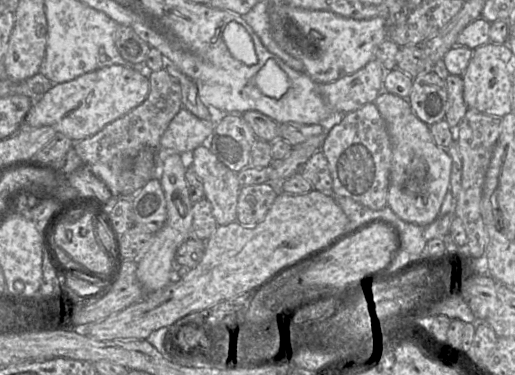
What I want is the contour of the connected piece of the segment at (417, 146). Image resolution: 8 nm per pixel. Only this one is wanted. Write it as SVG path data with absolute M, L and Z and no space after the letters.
M382 91L374 104L386 123L391 139L387 206L402 220L427 226L437 218L450 189L452 159L445 150L436 145L430 126L416 116L407 99Z

